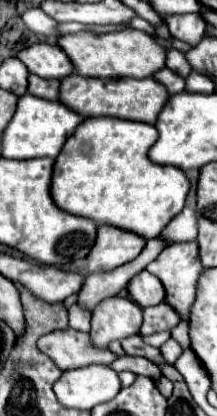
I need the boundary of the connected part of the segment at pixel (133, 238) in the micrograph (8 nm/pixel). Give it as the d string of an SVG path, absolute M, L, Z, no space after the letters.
M108 224L98 226L96 244L88 254L88 272L114 270L134 260L144 246L146 246L146 238L130 230L122 230Z

